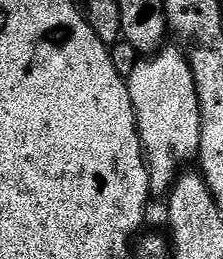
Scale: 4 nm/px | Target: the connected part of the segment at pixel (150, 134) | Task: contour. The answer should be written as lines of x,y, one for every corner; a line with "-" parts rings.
168,45
155,55
137,61
134,73
126,76
126,82
134,105
140,144
144,146
144,158
148,160
148,180
153,192
167,193
181,174
180,166
200,154
202,117
194,73
183,50

